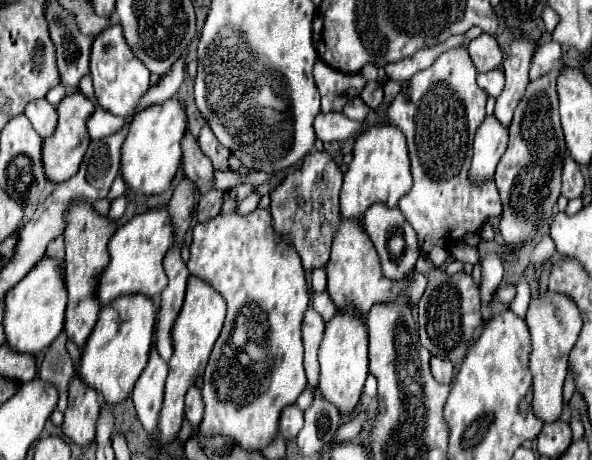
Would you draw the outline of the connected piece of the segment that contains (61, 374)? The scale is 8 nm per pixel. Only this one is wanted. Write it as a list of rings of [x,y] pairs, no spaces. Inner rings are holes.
[[[60,334],[56,344],[52,344],[44,356],[44,362],[40,366],[40,378],[46,382],[52,382],[58,390],[60,390],[60,400],[58,400],[58,410],[64,412],[66,410],[66,390],[68,390],[68,382],[74,374],[72,362],[68,358],[66,352],[66,336]]]

